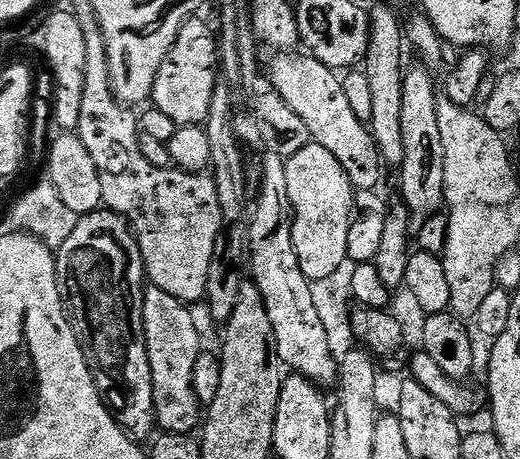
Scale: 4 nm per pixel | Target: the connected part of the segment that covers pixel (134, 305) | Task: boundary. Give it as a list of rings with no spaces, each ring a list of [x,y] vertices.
[[[98,210],[87,214],[78,219],[75,230],[71,230],[71,238],[67,238],[67,242],[63,242],[61,248],[56,249],[57,258],[57,283],[61,286],[61,294],[67,305],[67,311],[71,317],[73,330],[77,334],[77,340],[81,344],[81,349],[85,355],[87,366],[93,375],[93,381],[97,383],[97,388],[101,391],[101,399],[104,400],[106,406],[116,419],[116,422],[130,436],[137,440],[144,440],[151,430],[156,427],[155,398],[153,397],[153,383],[151,382],[151,362],[147,354],[147,342],[145,341],[145,331],[143,330],[143,298],[145,297],[145,289],[147,287],[147,277],[145,275],[145,263],[143,262],[143,254],[140,246],[137,245],[137,233],[130,226],[128,220],[125,220],[118,212],[110,212],[108,210]]]

